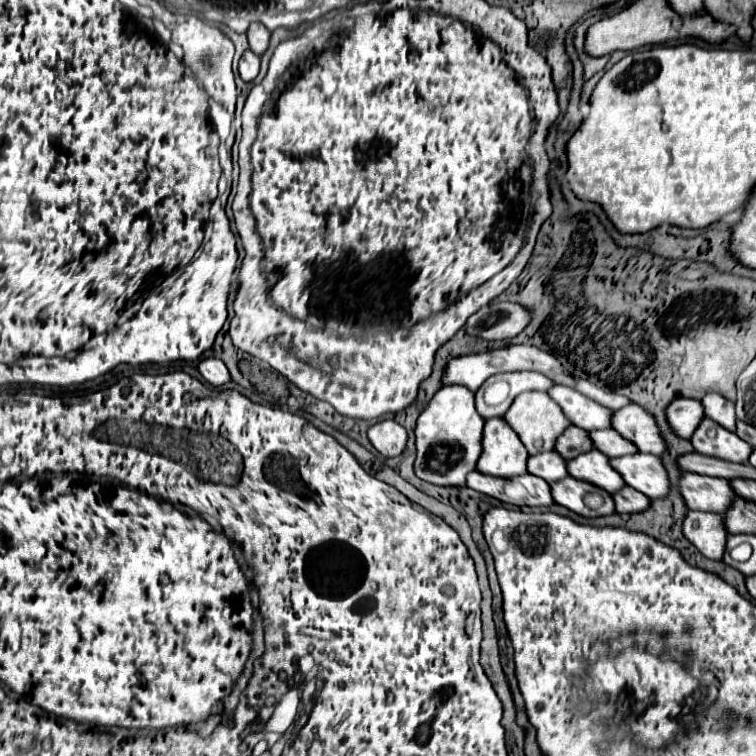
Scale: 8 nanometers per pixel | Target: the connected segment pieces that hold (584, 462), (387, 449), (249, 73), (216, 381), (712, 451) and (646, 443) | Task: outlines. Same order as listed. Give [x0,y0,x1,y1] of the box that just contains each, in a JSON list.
[[567,448,625,494],[369,420,407,458],[239,50,259,82],[199,358,231,386],[691,418,753,464],[613,404,667,456]]

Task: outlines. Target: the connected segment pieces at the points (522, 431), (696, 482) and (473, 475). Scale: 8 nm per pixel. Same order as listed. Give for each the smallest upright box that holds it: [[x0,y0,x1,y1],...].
[[505,392,571,456],[681,472,737,516],[467,470,553,506]]

